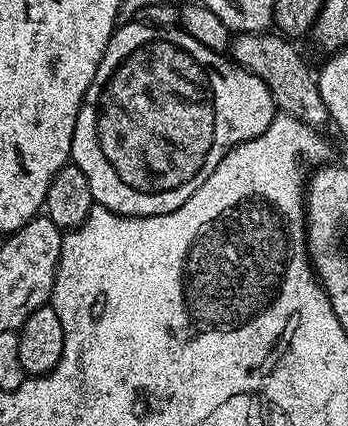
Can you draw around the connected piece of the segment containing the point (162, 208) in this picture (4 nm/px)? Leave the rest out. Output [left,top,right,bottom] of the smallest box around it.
[70,19,276,217]

